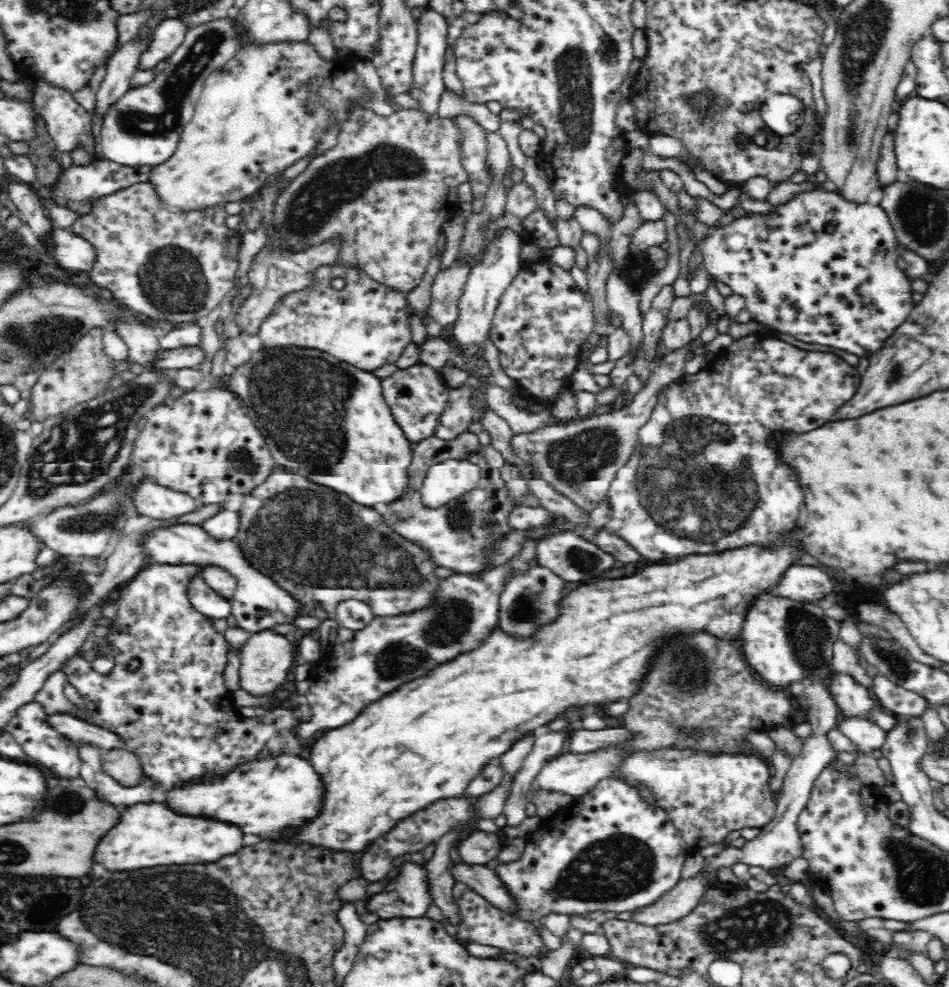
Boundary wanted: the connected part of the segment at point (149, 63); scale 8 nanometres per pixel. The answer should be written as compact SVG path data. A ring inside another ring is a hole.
M177 18L163 20L154 30L154 40L150 48L140 58L138 69L154 68L162 60L167 60L180 44L184 44L184 34L190 28Z

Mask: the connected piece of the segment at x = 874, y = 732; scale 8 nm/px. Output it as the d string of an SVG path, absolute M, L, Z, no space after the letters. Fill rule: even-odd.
M840 717L837 729L854 745L855 750L843 752L843 755L851 759L857 759L862 754L872 755L874 750L881 750L881 745L884 744L884 732L868 726L862 720Z

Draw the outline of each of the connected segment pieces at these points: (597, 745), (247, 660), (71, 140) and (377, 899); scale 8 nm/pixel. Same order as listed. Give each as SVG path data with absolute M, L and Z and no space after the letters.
M611 726L606 730L584 730L577 727L570 732L570 753L588 754L588 752L596 752L597 749L609 747L616 743L623 743L631 739L631 732L620 728L619 726Z
M264 630L253 633L239 653L241 665L239 679L242 690L251 696L272 694L278 686L286 683L290 670L294 666L296 645L276 631Z
M37 76L37 84L28 81L34 91L33 102L36 104L36 112L45 122L49 135L54 139L56 148L61 152L74 152L74 150L85 150L88 154L95 156L96 136L92 133L93 117L81 105L78 105L72 94L61 88L52 88Z
M407 862L384 890L368 902L368 907L381 919L424 918L430 906L435 904L428 881L429 873L425 866Z

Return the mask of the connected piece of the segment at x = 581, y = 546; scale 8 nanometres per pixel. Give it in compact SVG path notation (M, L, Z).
M560 531L540 539L536 546L538 564L553 572L566 582L580 582L598 576L600 572L612 571L617 560L608 552L604 552L597 544L578 531Z

